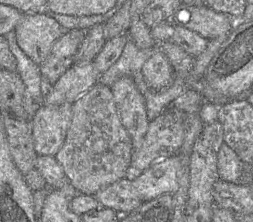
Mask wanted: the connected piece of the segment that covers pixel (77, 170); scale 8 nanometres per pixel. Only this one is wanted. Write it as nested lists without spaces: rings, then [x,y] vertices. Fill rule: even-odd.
[[[98,81],[72,103],[72,119],[55,158],[78,193],[95,195],[130,175],[132,152],[132,140],[119,117],[111,87]]]

